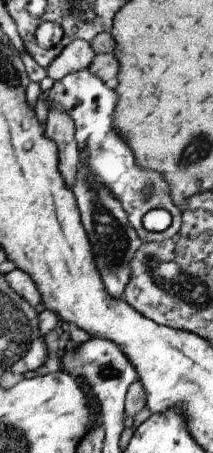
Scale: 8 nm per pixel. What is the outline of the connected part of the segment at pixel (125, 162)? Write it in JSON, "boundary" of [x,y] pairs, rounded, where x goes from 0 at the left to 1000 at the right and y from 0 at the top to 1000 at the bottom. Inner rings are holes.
{"boundary":[[[394,152],[319,161],[282,177],[254,179],[239,194],[225,196],[225,208],[207,210],[207,221],[225,241],[235,236],[291,236],[305,249],[329,254],[352,283],[347,305],[362,313],[362,329],[371,336],[385,329],[408,331],[408,364],[418,373],[479,406],[498,408],[498,415],[526,426],[526,433],[549,437],[549,444],[568,450],[577,466],[592,470],[606,497],[629,506],[629,512],[648,519],[662,534],[765,532],[770,528],[817,521],[817,514],[836,512],[850,497],[850,468],[836,455],[826,455],[793,435],[784,406],[765,389],[723,377],[676,377],[634,364],[620,333],[531,285],[521,265],[531,238],[545,230],[545,214],[531,199],[498,194],[488,183],[455,168],[423,163],[423,159]],[[704,406],[732,406],[732,424],[742,424],[742,428],[723,433],[723,442],[685,442],[685,415],[704,415]],[[714,459],[770,459],[770,464],[808,477],[808,490],[798,490],[798,499],[789,499],[770,512],[685,512],[685,508],[667,503],[662,481],[685,468],[714,464]]]}

